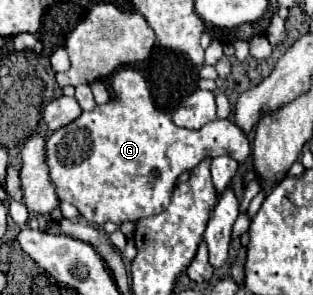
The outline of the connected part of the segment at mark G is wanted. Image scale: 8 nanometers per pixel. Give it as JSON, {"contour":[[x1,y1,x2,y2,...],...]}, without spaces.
{"contour":[[130,67,116,71,110,85,114,95,108,103,96,105,92,111,84,111,78,119,60,127,46,139,46,165,56,195,60,201,72,203,88,223,104,225,106,221,112,221,116,225,122,225,124,221,138,221,162,213,164,205,168,205,168,201,172,199,176,179,184,171,192,171,202,159,206,159,206,155,218,157,226,149,226,153,238,163,244,163,248,159,248,137,232,121,218,119,204,125,204,129,200,131,176,127,164,111,156,109,146,79]]}

